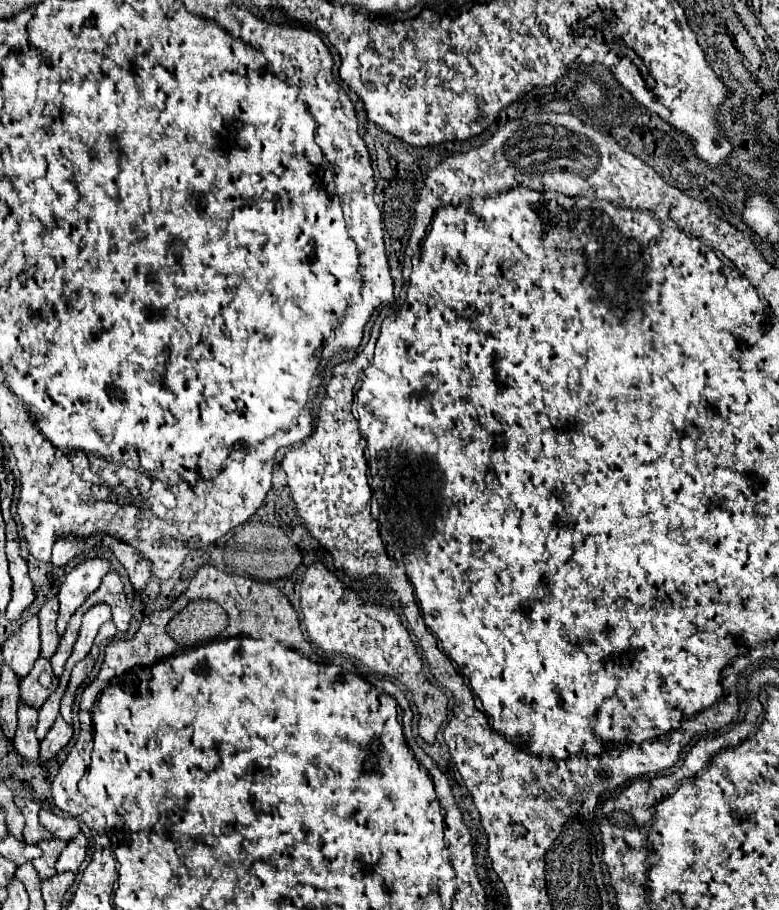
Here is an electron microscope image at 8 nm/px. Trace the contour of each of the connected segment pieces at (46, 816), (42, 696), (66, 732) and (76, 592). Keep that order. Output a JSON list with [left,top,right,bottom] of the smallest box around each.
[[40,810,80,840],[20,658,58,710],[40,716,74,762],[58,558,110,636]]

